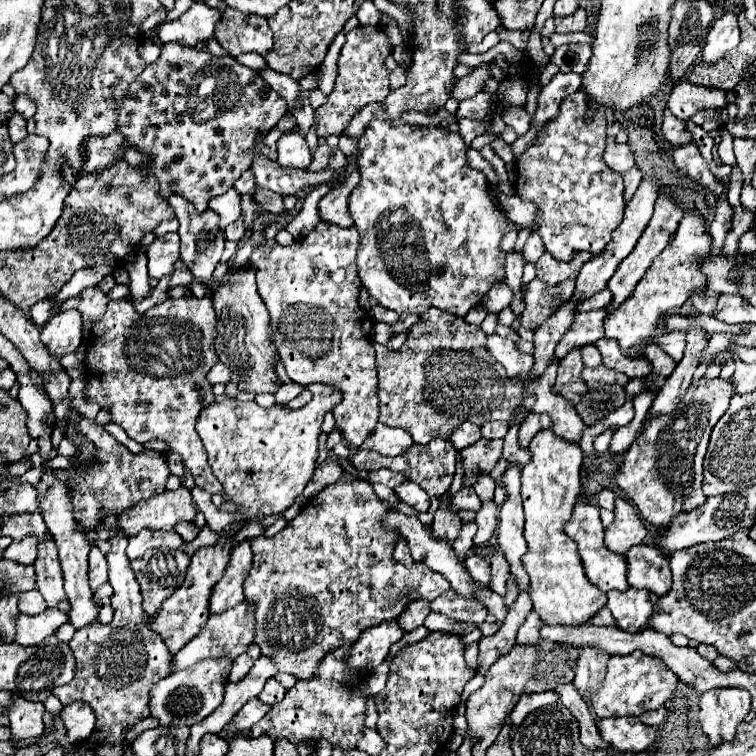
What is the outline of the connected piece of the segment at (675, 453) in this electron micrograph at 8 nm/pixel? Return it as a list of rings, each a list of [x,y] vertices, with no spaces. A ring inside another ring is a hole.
[[[701,377],[699,383],[691,383],[677,411],[657,417],[651,417],[647,413],[641,435],[631,443],[615,471],[615,483],[637,505],[639,515],[647,523],[655,527],[667,527],[673,515],[681,511],[691,511],[693,507],[705,503],[707,497],[701,491],[703,457],[707,451],[711,429],[727,411],[733,395],[735,387],[731,381],[719,377]]]

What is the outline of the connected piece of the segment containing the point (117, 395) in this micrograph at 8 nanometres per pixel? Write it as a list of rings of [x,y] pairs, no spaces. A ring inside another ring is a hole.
[[[189,293],[181,299],[167,299],[165,303],[151,307],[143,315],[133,309],[133,303],[129,299],[109,301],[105,315],[97,319],[93,325],[85,367],[87,367],[89,401],[107,407],[111,411],[113,423],[121,425],[125,433],[137,443],[145,443],[151,439],[165,441],[171,451],[177,451],[183,457],[185,467],[191,471],[195,483],[201,489],[209,491],[211,495],[213,493],[223,495],[221,483],[217,483],[217,477],[209,471],[205,447],[201,447],[201,439],[197,439],[195,431],[195,421],[199,411],[215,401],[213,387],[207,381],[209,369],[217,363],[217,353],[213,349],[217,335],[215,327],[217,319],[209,295],[195,297],[193,293]]]

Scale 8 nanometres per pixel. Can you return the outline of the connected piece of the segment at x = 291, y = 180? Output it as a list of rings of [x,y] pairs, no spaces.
[[[255,151],[253,167],[251,167],[255,181],[259,187],[265,187],[269,191],[275,191],[279,195],[297,195],[299,191],[309,191],[321,183],[327,183],[335,171],[301,171],[301,169],[289,169],[281,167],[277,161],[269,161],[259,151]]]

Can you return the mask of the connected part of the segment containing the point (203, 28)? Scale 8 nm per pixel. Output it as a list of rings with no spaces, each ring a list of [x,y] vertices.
[[[193,3],[175,21],[161,23],[157,35],[163,43],[181,43],[185,47],[195,47],[197,41],[211,39],[215,33],[219,11],[213,11],[205,3]]]

